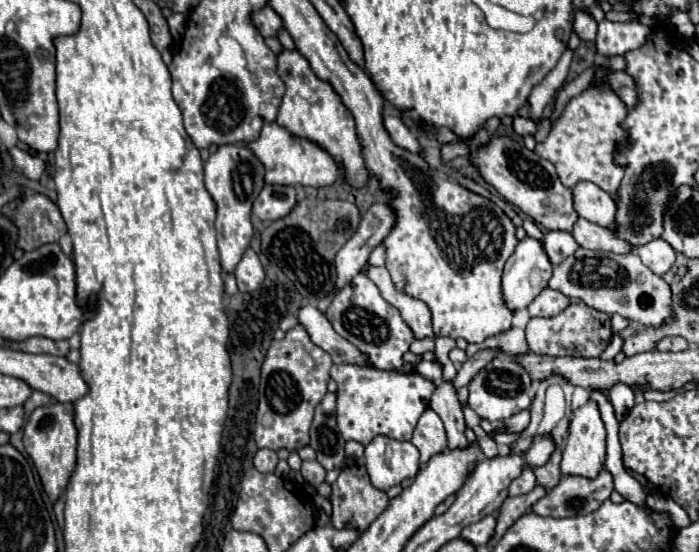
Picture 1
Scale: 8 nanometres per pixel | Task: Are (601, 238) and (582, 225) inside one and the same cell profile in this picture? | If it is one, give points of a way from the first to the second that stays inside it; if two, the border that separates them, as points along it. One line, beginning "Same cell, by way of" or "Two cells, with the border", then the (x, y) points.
Same cell, by way of (594, 229)

